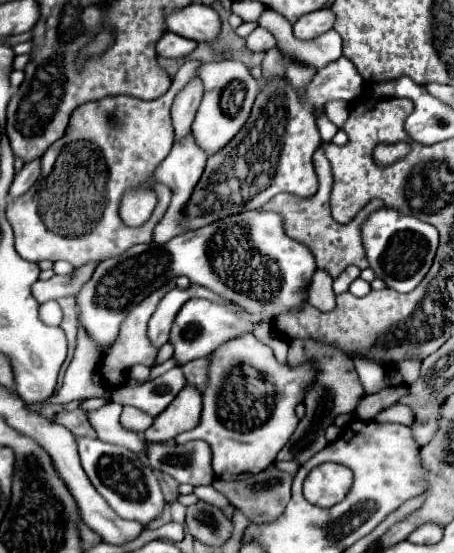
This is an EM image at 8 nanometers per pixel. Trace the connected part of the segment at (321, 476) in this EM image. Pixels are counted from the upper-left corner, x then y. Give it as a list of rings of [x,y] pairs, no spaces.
[[[320,465],[310,471],[304,481],[304,497],[316,507],[332,507],[340,503],[352,487],[354,475],[344,465]]]

